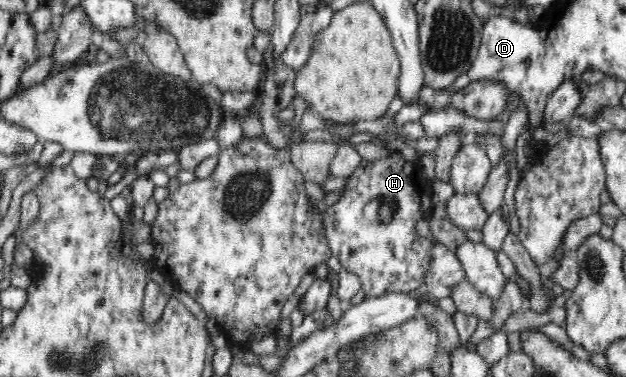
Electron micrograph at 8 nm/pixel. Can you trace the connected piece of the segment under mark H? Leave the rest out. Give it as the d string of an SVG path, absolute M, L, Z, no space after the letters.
M391 154L391 156L387 156L385 160L375 160L375 162L363 160L363 162L358 164L358 168L350 176L351 178L347 179L347 184L343 186L343 198L341 198L337 204L327 207L322 215L323 225L325 225L324 235L330 249L332 250L332 255L339 258L343 269L357 274L357 277L361 282L362 289L365 291L366 298L378 297L385 295L386 293L409 293L412 290L419 289L423 286L423 276L427 276L425 275L425 272L429 270L429 249L432 247L432 244L435 243L431 238L421 238L415 230L417 220L419 220L425 212L431 212L432 184L425 184L425 182L427 182L427 178L425 176L425 172L423 172L423 166L419 158L418 160L411 160L411 162L407 160L407 162L405 162L405 160L401 160L401 154Z

